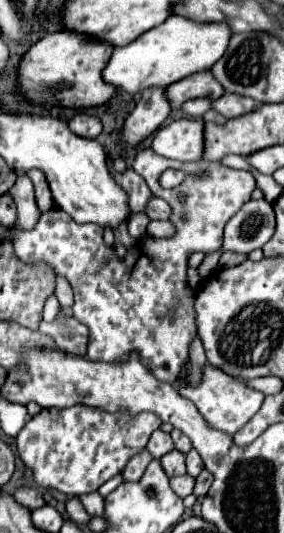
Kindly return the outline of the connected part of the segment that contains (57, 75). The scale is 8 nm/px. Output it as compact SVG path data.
M59 31L47 33L41 41L37 41L21 59L19 67L19 83L21 91L31 103L53 107L97 107L111 101L117 95L117 87L103 81L103 69L111 59L113 45L81 37L75 31Z

